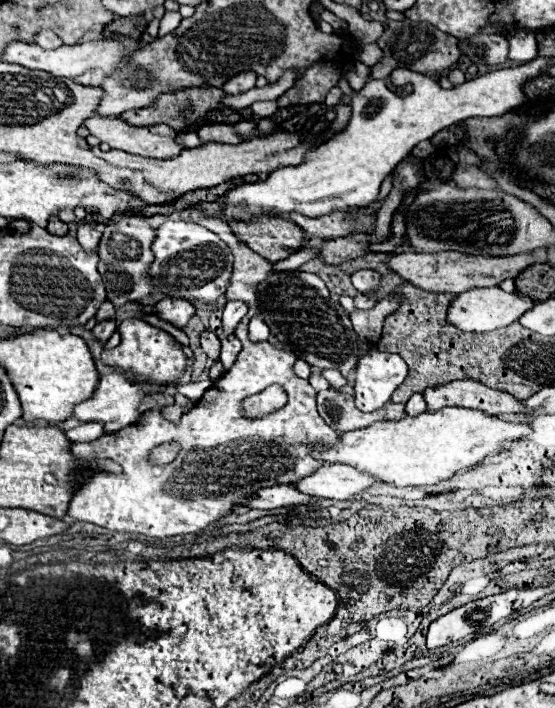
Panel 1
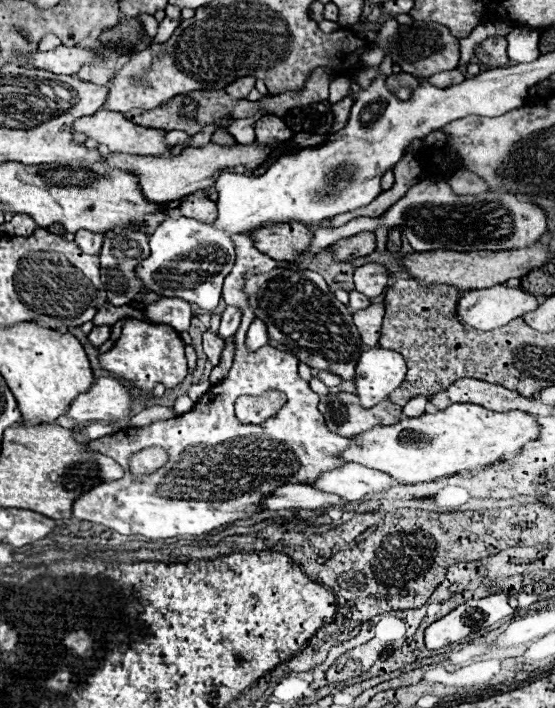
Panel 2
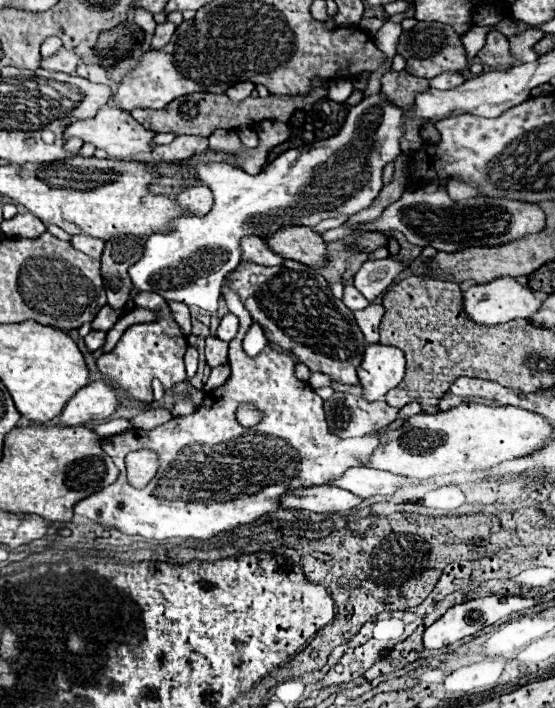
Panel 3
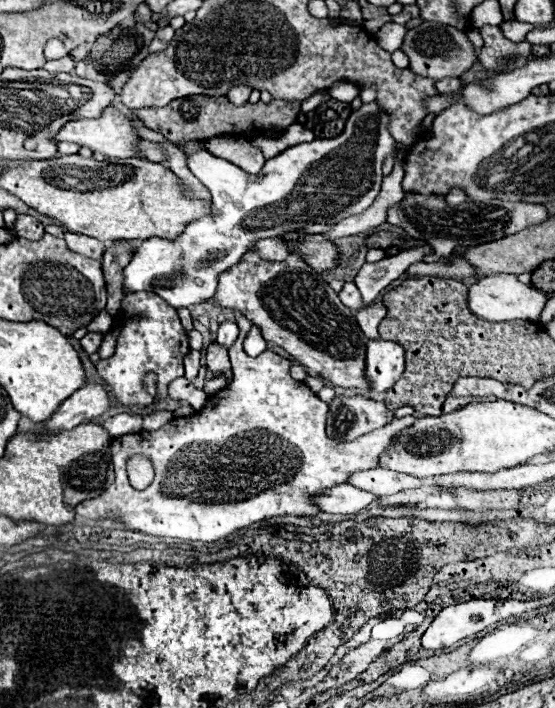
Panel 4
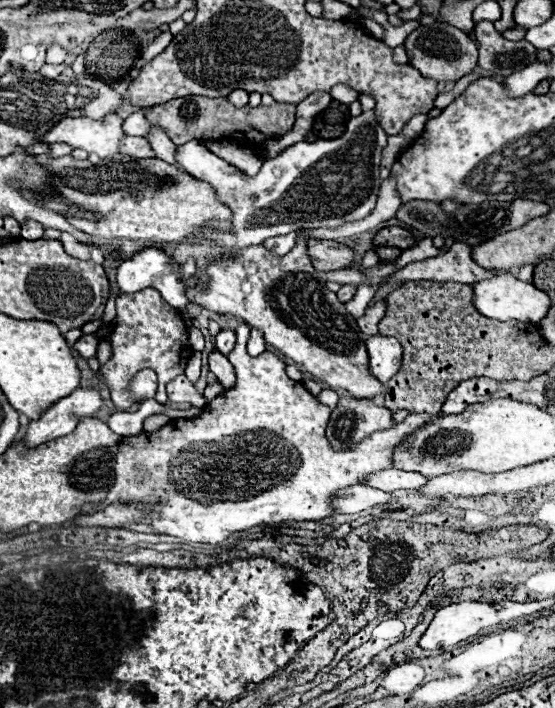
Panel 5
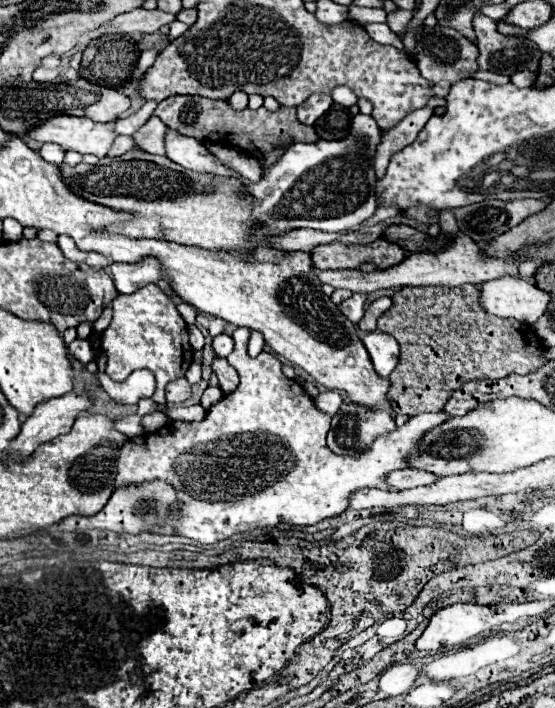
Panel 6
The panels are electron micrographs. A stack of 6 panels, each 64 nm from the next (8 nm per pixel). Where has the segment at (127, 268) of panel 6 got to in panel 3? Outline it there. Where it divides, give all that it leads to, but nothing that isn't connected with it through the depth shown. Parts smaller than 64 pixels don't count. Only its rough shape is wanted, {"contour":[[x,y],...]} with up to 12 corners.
{"contour":[[382,94],[252,176],[198,164],[202,218],[152,234],[138,292],[218,308],[244,236],[368,208],[400,150]]}

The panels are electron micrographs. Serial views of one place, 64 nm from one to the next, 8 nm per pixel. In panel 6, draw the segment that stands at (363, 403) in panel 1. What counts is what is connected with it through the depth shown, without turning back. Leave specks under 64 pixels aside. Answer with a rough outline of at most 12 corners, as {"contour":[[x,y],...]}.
{"contour":[[378,330],[362,342],[382,378],[396,368],[398,342]]}

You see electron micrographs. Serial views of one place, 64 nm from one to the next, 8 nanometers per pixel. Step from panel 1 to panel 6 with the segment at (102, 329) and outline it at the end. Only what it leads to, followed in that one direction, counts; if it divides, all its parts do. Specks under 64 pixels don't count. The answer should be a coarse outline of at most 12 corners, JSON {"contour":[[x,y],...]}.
{"contour":[[74,340],[68,352],[82,364],[92,362],[94,352],[88,340]]}

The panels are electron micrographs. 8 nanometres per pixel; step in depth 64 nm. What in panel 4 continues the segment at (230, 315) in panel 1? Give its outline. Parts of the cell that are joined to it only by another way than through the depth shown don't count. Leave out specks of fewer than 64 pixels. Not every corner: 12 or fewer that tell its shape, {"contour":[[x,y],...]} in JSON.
{"contour":[[224,322],[218,328],[216,342],[230,348],[238,338],[238,326]]}

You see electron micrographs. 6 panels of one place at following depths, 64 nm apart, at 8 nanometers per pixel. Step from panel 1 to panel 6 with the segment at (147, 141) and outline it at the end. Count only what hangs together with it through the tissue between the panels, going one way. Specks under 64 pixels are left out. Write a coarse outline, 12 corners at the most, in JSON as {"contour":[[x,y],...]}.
{"contour":[[54,116],[26,136],[40,144],[102,158],[118,134],[114,122]]}

